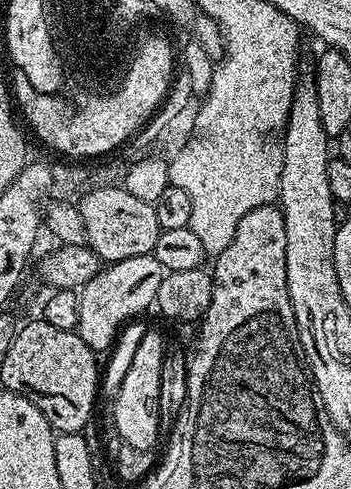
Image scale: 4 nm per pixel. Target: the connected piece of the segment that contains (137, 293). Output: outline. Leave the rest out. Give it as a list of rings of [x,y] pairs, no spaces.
[[[148,253],[132,259],[111,261],[99,268],[98,274],[78,293],[78,337],[84,339],[94,354],[105,354],[113,346],[120,327],[135,320],[146,308],[155,304],[163,276],[162,264]]]

